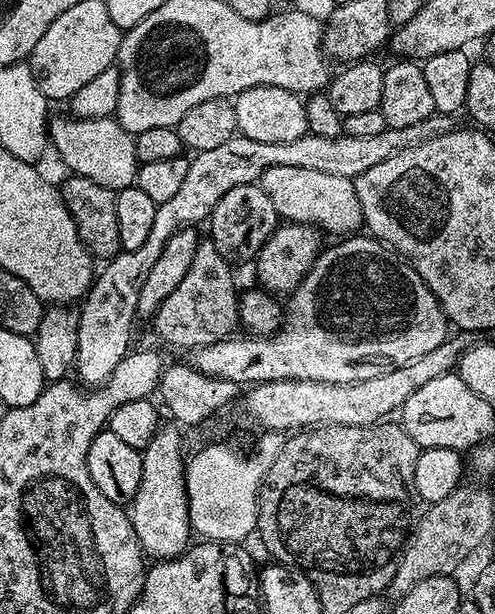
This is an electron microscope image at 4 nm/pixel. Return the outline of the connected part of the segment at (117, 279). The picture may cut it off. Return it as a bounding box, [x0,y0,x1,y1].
[74,115,454,388]

